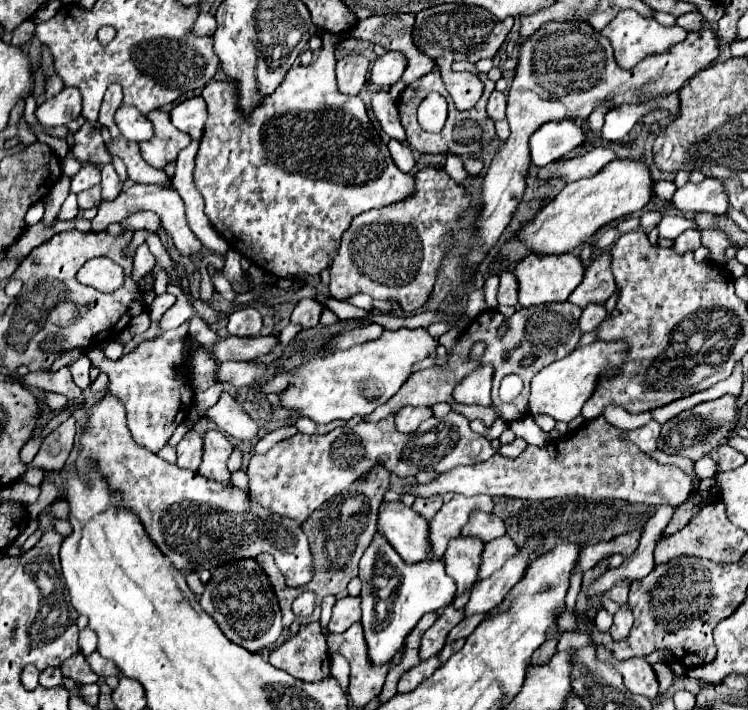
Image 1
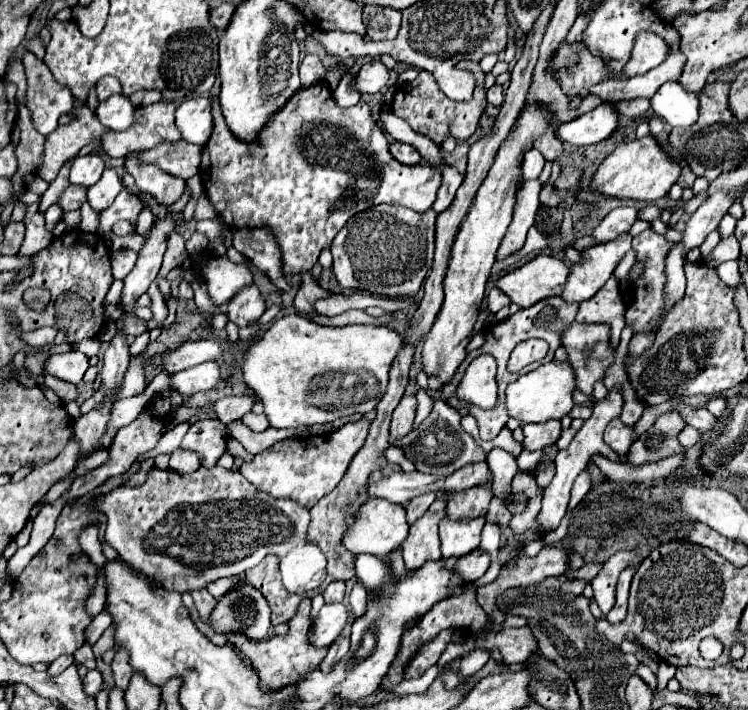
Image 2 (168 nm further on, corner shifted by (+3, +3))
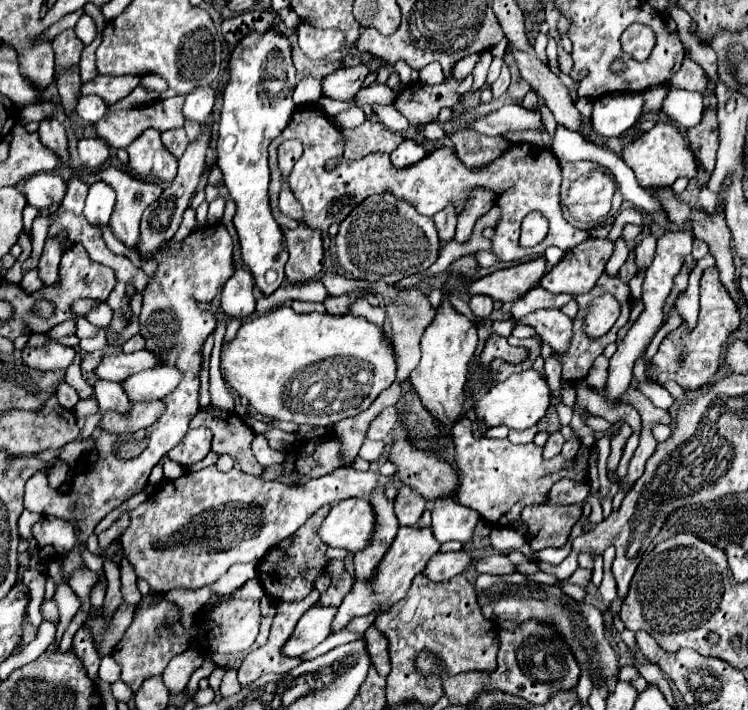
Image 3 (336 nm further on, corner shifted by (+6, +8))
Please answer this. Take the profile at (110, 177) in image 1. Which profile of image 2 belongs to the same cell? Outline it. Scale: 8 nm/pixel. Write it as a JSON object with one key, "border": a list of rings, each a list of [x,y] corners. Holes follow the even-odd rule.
{"border":[[[104,169],[100,181],[88,189],[88,203],[92,205],[94,211],[104,211],[106,207],[110,207],[114,203],[116,195],[120,191],[122,191],[122,181],[116,175],[116,171]]]}

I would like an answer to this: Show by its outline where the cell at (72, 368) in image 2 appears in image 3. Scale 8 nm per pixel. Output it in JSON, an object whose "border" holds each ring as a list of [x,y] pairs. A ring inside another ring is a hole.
{"border":[[[47,342],[39,348],[25,346],[21,354],[23,362],[35,370],[67,370],[75,358],[75,350],[61,346],[59,342]]]}

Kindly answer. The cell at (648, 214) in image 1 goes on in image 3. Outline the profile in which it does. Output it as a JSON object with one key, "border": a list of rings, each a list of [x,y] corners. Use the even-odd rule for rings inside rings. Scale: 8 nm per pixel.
{"border":[[[313,104],[309,106],[299,106],[289,122],[289,126],[271,142],[269,146],[269,168],[271,168],[271,186],[269,186],[269,196],[271,196],[271,210],[279,226],[283,228],[295,228],[297,222],[293,218],[285,216],[277,208],[277,192],[281,190],[281,172],[277,170],[277,144],[297,138],[303,142],[303,156],[297,160],[289,184],[293,188],[295,198],[303,204],[303,214],[305,222],[311,228],[317,230],[327,230],[335,222],[343,222],[345,216],[361,204],[367,196],[381,194],[381,192],[393,192],[393,196],[409,202],[411,206],[417,208],[419,214],[425,214],[433,218],[437,212],[445,210],[447,206],[455,208],[455,214],[459,216],[465,210],[465,202],[469,200],[471,192],[475,188],[491,190],[495,194],[495,202],[501,208],[499,222],[495,226],[495,234],[491,238],[491,252],[497,256],[499,262],[517,262],[517,260],[531,260],[535,256],[541,256],[549,246],[559,246],[561,250],[571,250],[583,240],[589,238],[587,232],[577,230],[569,222],[565,222],[559,206],[559,188],[561,188],[561,166],[555,154],[549,148],[535,146],[535,144],[513,144],[505,154],[501,154],[497,160],[487,164],[485,168],[467,168],[453,152],[451,148],[439,148],[437,152],[429,154],[421,162],[395,170],[387,154],[369,154],[363,160],[345,160],[343,158],[343,146],[345,138],[335,130],[335,126],[329,122],[329,118]],[[335,158],[337,164],[333,170],[327,170],[325,164],[327,160]],[[531,210],[539,210],[545,214],[549,220],[549,234],[547,238],[533,246],[533,248],[523,248],[519,244],[519,232],[521,232],[521,222],[525,214]]]}

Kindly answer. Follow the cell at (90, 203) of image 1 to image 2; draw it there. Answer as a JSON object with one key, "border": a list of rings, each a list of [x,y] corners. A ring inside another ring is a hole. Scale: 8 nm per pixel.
{"border":[[[70,185],[58,203],[62,205],[64,211],[74,211],[80,209],[84,201],[86,201],[86,189],[82,185]]]}

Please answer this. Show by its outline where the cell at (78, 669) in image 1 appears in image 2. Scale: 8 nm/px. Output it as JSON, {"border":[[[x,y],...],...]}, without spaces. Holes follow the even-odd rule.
{"border":[[[84,643],[76,653],[74,653],[74,663],[82,665],[86,669],[96,669],[96,659],[92,655],[92,647],[88,643]]]}

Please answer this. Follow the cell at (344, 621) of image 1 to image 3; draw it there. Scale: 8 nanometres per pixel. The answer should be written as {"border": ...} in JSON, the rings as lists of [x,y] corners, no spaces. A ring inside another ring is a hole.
{"border":[[[319,606],[309,608],[297,622],[293,636],[289,636],[281,654],[289,656],[289,658],[299,658],[305,652],[313,650],[317,644],[321,644],[331,634],[331,622],[333,622],[335,612],[337,610],[329,608],[329,606],[327,608],[319,608]]]}

